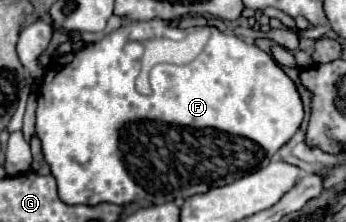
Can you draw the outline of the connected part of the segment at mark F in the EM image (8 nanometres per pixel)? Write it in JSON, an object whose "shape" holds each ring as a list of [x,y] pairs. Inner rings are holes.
{"shape":[[[153,18],[149,22],[137,22],[137,20],[127,22],[121,28],[107,34],[103,40],[87,44],[85,48],[81,48],[77,52],[55,56],[51,60],[51,64],[49,64],[45,76],[43,76],[39,96],[37,96],[37,102],[39,102],[39,106],[37,106],[37,136],[39,136],[39,140],[43,140],[45,160],[51,166],[51,172],[57,180],[59,198],[65,204],[91,204],[93,206],[93,204],[99,204],[99,202],[111,202],[111,204],[139,202],[143,206],[151,206],[151,204],[165,204],[165,202],[181,202],[181,200],[189,198],[189,194],[201,194],[201,192],[209,190],[209,186],[225,186],[229,182],[235,182],[237,178],[243,178],[245,174],[251,174],[253,170],[259,170],[261,166],[267,166],[269,158],[297,132],[297,128],[303,120],[303,104],[301,104],[301,98],[295,90],[295,84],[277,66],[273,56],[263,52],[255,44],[243,42],[241,38],[237,38],[233,34],[225,34],[225,32],[213,28],[213,26],[207,26],[207,28],[209,28],[209,40],[207,40],[203,52],[199,54],[199,58],[195,58],[193,62],[183,64],[183,66],[177,66],[177,64],[157,64],[157,66],[153,66],[153,70],[149,72],[149,84],[153,84],[153,92],[149,96],[143,96],[135,90],[137,54],[141,54],[141,46],[145,44],[145,40],[159,38],[159,36],[181,40],[189,32],[189,30],[173,28],[167,20]]]}

